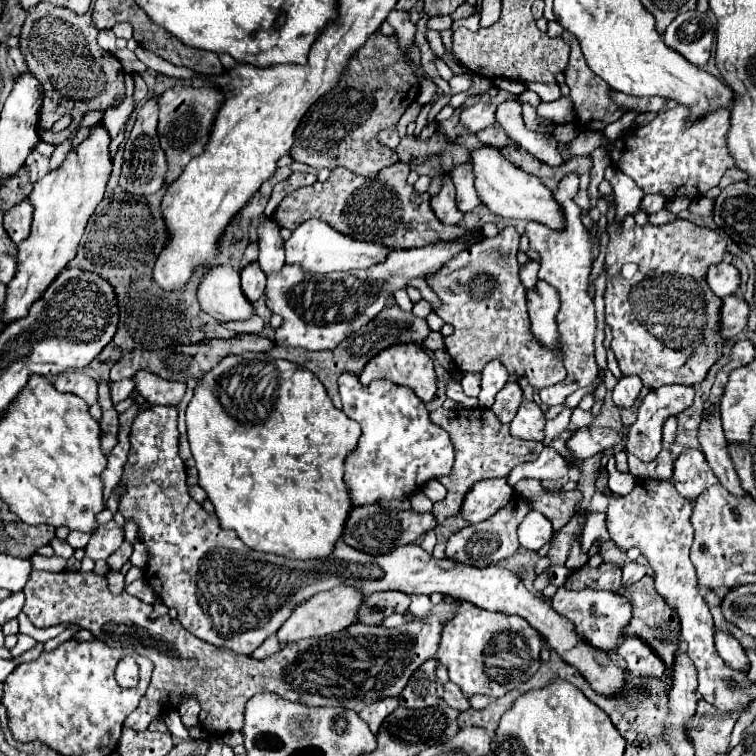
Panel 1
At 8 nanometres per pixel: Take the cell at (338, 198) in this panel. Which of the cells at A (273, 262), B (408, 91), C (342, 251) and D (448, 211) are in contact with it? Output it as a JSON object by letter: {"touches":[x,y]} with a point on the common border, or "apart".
{"A":{"touches":[275,222]},"B":{"touches":[363,174]},"C":{"touches":[341,233]},"D":{"touches":[436,216]}}

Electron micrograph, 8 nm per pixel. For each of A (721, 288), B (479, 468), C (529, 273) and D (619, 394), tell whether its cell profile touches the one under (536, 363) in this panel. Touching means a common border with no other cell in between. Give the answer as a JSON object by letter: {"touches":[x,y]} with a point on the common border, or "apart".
{"A":"apart","B":"apart","C":{"touches":[521,280]},"D":"apart"}

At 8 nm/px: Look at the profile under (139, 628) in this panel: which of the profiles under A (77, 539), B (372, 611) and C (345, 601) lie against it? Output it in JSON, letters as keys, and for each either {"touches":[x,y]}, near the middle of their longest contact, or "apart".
{"A":"apart","B":{"touches":[368,624]},"C":{"touches":[320,636]}}

